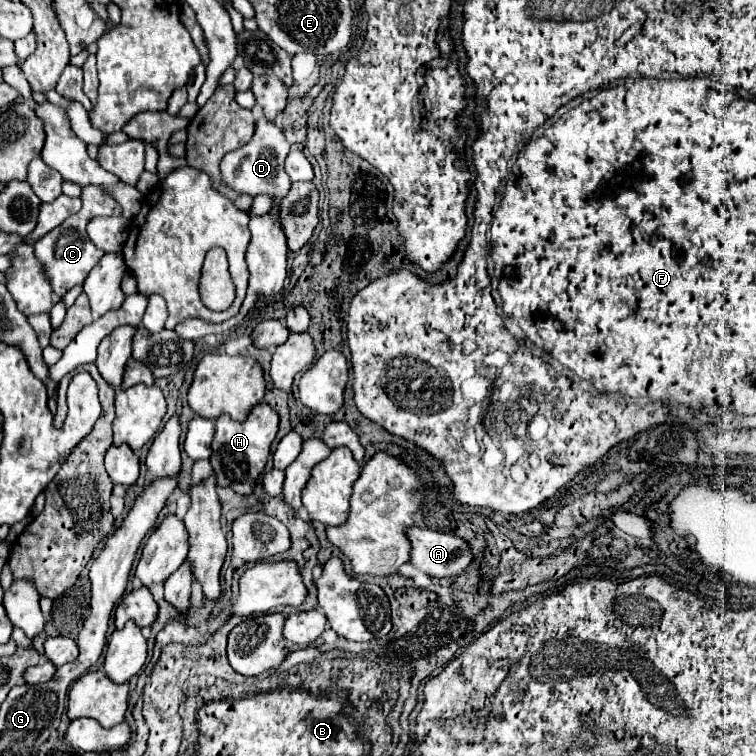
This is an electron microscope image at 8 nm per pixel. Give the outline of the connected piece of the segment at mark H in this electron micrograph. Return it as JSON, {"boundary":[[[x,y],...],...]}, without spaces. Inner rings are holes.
{"boundary":[[[266,402],[256,404],[248,412],[244,422],[232,420],[228,414],[222,414],[216,420],[216,434],[212,440],[212,456],[210,456],[210,464],[214,468],[218,486],[230,486],[238,494],[250,494],[266,466],[270,444],[276,438],[276,434],[278,434],[278,414]]]}

